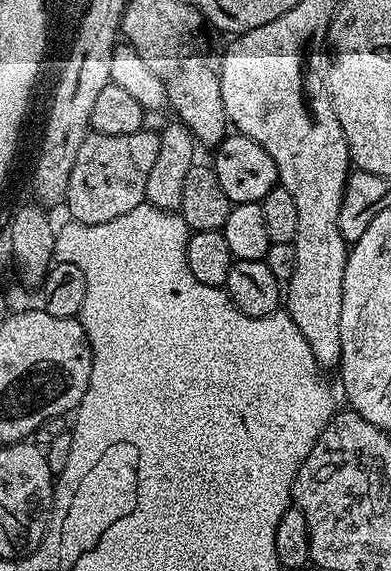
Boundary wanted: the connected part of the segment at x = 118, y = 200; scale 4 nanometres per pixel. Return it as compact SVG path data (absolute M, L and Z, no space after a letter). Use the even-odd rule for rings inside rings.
M73 160L70 217L81 224L105 224L125 216L125 212L133 212L145 201L145 183L152 168L153 164L77 164Z

